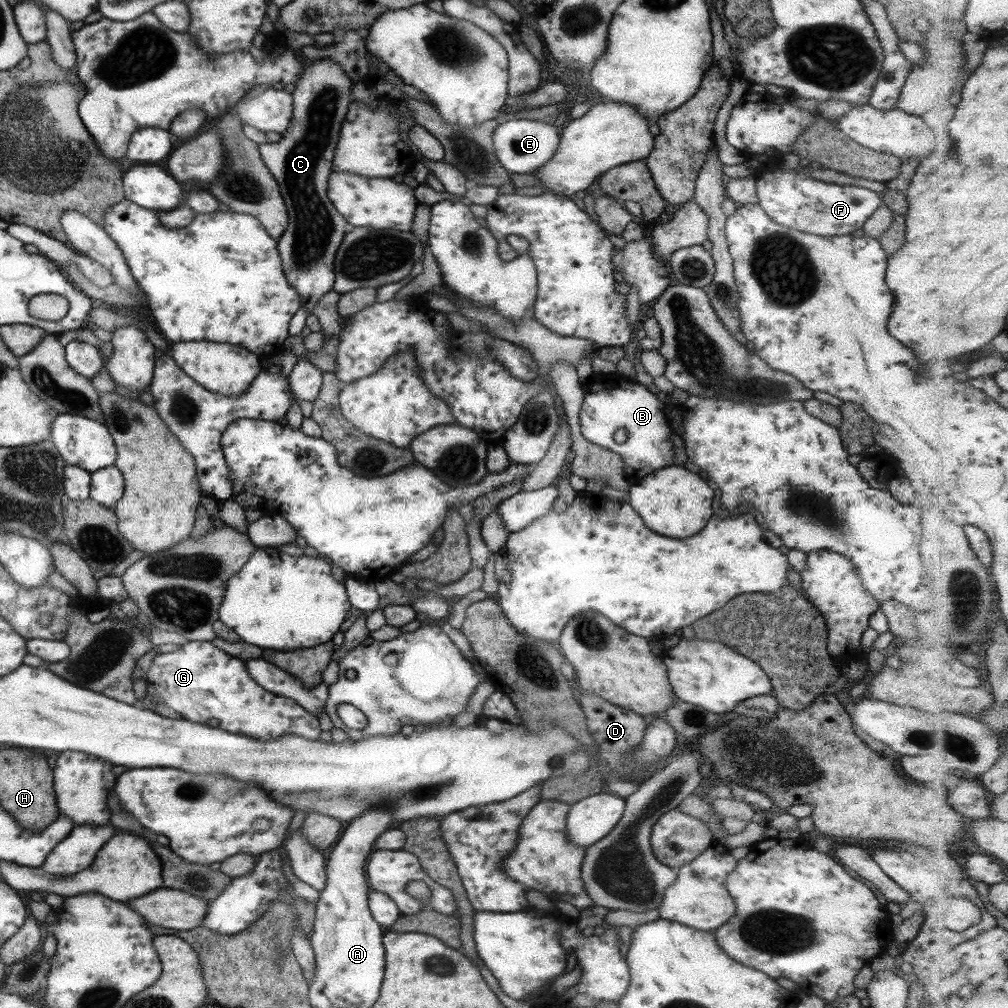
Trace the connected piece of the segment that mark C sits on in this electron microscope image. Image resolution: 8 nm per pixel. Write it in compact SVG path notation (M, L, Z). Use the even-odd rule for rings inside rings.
M321 58L315 61L304 61L303 70L294 84L291 93L293 102L293 112L291 121L285 133L275 143L263 143L258 145L259 157L261 161L277 183L279 194L287 209L287 226L283 234L277 240L277 254L281 261L281 269L285 272L285 278L289 286L293 287L299 297L301 306L307 314L312 314L313 306L317 299L333 288L334 272L333 257L341 244L345 219L335 210L331 201L327 198L326 188L331 174L331 160L333 158L335 144L339 138L339 128L341 122L347 114L347 104L349 104L349 86L351 80L339 64L328 58Z

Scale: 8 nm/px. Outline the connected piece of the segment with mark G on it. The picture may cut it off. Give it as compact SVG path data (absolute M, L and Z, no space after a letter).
M188 641L182 644L176 650L167 653L157 653L153 657L151 666L145 673L146 695L143 701L137 702L137 705L145 710L153 711L153 701L159 700L163 706L169 710L177 712L183 719L197 724L207 725L207 720L215 718L218 720L216 727L233 734L245 734L249 738L277 738L281 734L297 734L303 738L309 738L311 741L317 741L319 738L318 717L307 713L301 706L297 705L291 698L285 698L259 688L256 682L253 682L248 672L243 668L245 664L222 650L213 646L213 643L207 641Z

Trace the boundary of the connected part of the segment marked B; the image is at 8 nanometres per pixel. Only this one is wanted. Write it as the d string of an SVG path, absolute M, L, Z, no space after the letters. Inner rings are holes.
M616 372L593 374L582 388L584 398L578 412L581 436L595 446L615 452L621 458L625 477L639 476L642 479L671 464L671 426L665 415L662 396L651 394L647 387ZM617 428L625 430L626 441L623 443L618 444L613 440Z

